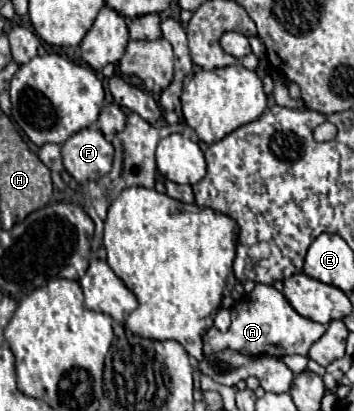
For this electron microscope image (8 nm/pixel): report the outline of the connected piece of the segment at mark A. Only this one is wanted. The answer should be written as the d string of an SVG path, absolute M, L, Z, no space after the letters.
M257 283L255 289L231 307L231 327L221 333L211 327L203 337L203 353L213 355L225 349L233 349L245 355L305 355L309 347L325 333L325 325L301 317L281 291L273 285Z

